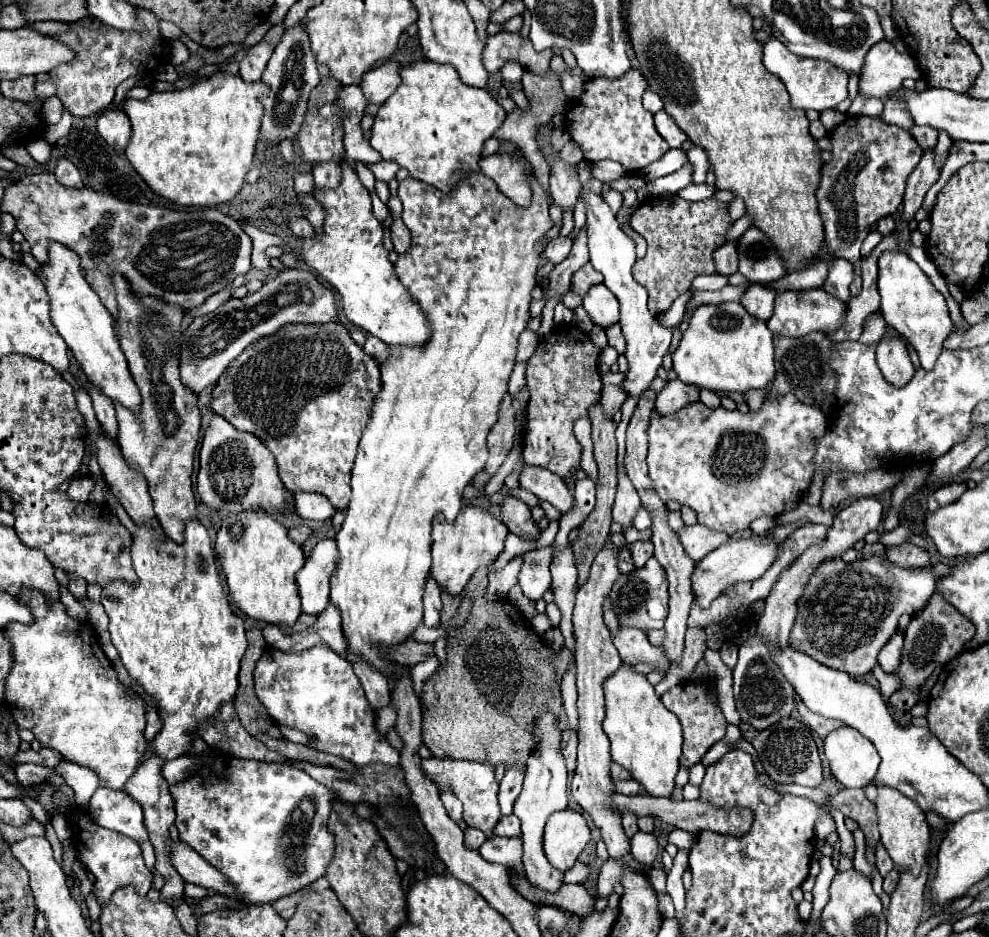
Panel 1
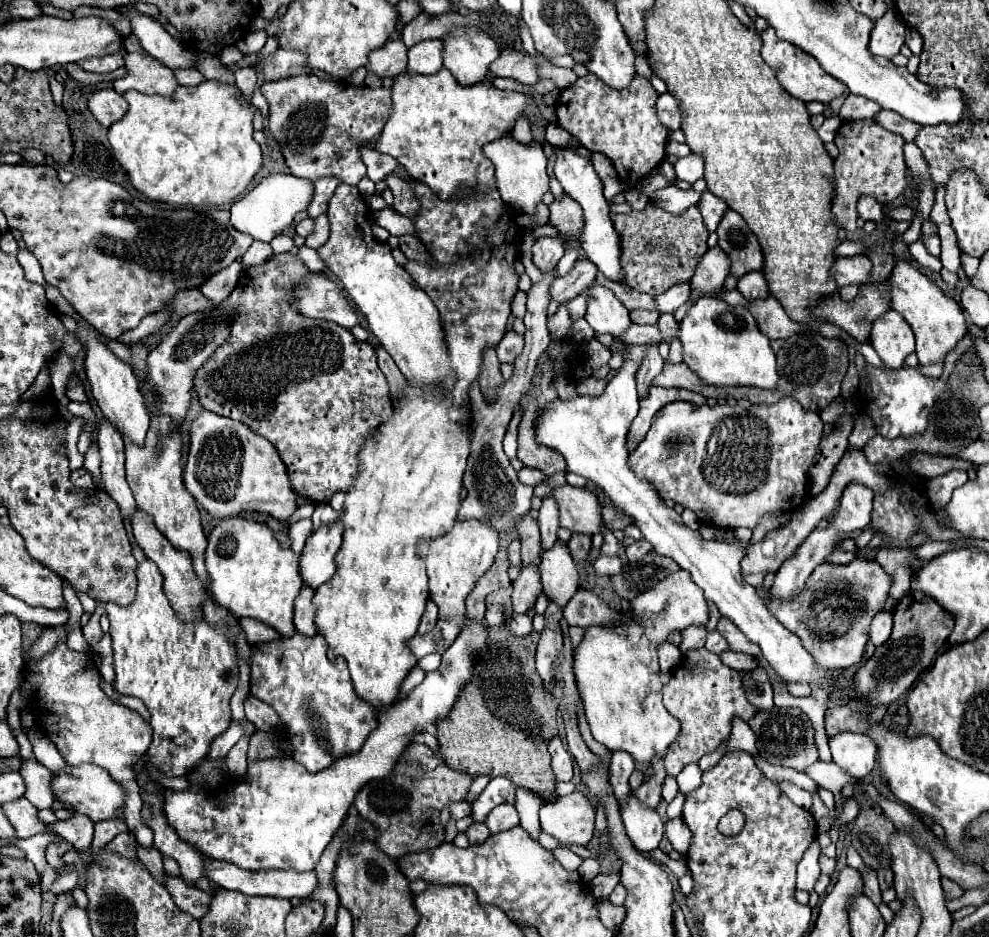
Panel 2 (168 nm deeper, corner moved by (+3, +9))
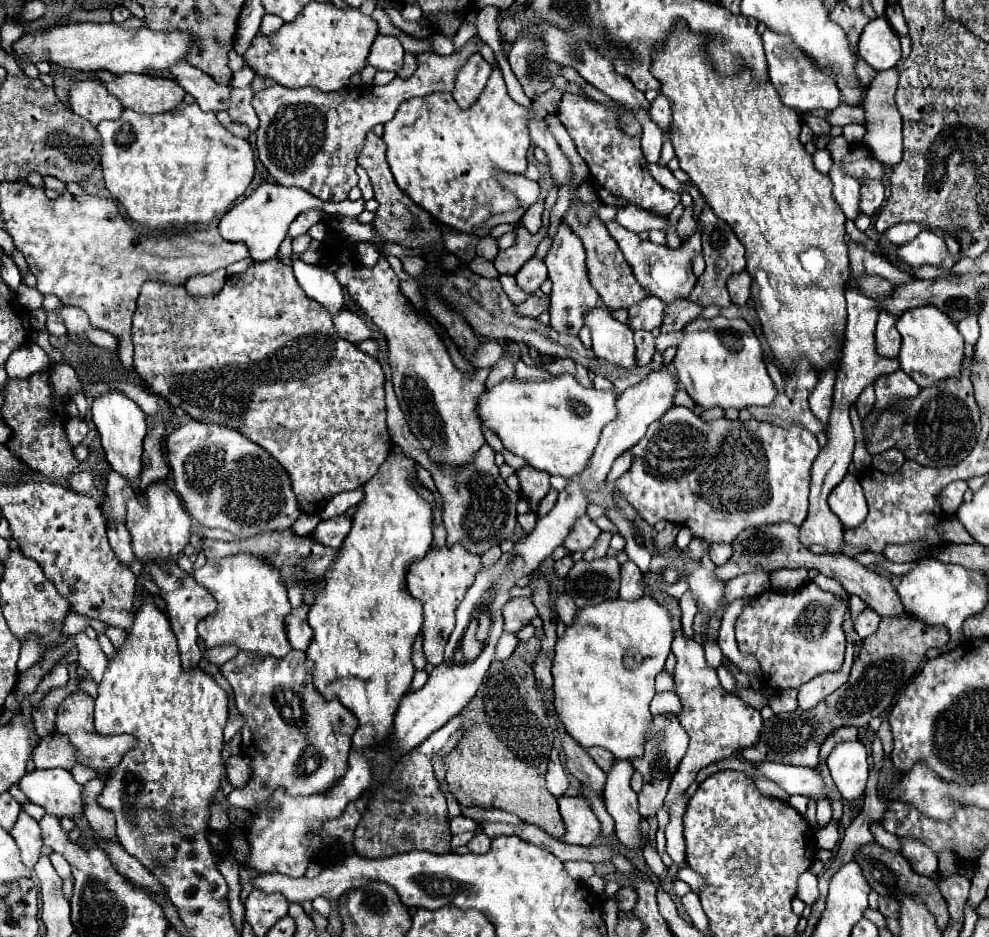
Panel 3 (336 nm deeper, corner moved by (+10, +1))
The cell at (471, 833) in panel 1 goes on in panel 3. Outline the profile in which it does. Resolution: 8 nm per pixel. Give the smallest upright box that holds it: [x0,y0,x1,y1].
[467,831,491,853]

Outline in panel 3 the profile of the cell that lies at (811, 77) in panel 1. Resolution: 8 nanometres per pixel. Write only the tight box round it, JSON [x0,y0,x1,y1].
[761,29,841,113]

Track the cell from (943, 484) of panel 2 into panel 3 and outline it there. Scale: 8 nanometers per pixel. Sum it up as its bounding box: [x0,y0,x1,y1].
[939,481,967,515]

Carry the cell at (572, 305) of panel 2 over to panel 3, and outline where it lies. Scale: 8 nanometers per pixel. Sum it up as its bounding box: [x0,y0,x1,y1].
[545,225,599,335]

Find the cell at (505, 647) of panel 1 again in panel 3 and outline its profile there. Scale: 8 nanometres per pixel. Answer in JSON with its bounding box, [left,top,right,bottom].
[445,637,565,841]

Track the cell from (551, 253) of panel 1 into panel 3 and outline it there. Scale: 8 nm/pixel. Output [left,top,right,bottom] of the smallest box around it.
[515,257,547,295]

